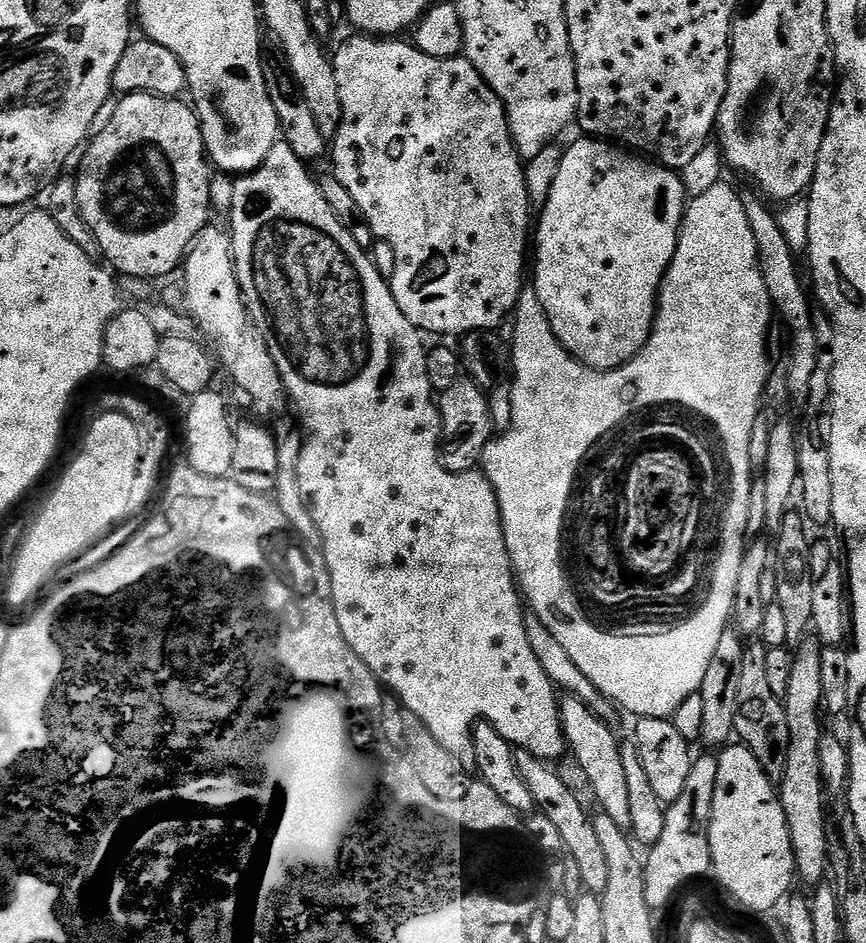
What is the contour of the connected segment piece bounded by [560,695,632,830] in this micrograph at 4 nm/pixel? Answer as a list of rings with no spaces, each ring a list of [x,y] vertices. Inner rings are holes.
[[[565,695],[560,700],[560,725],[564,731],[564,743],[567,751],[587,771],[587,776],[592,781],[592,787],[595,788],[595,793],[598,794],[599,811],[610,817],[616,825],[622,826],[625,830],[631,829],[630,790],[626,783],[626,770],[622,767],[622,744],[616,741],[615,734],[608,729],[611,727],[594,715],[580,699],[569,695]]]

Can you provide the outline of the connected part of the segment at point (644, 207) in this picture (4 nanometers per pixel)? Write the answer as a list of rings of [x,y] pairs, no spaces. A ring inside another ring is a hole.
[[[600,138],[580,139],[584,140],[576,140],[563,149],[564,156],[561,158],[558,176],[554,179],[554,186],[550,186],[550,198],[546,198],[546,202],[538,212],[538,223],[534,228],[534,256],[536,252],[534,291],[548,315],[547,326],[558,338],[560,347],[565,348],[584,367],[595,368],[598,372],[609,372],[634,359],[644,349],[644,344],[650,338],[652,326],[656,322],[658,297],[664,283],[664,274],[674,258],[676,243],[680,237],[680,224],[684,220],[686,207],[686,193],[683,179],[673,169],[665,168],[651,159],[641,158],[623,147],[613,146]]]

